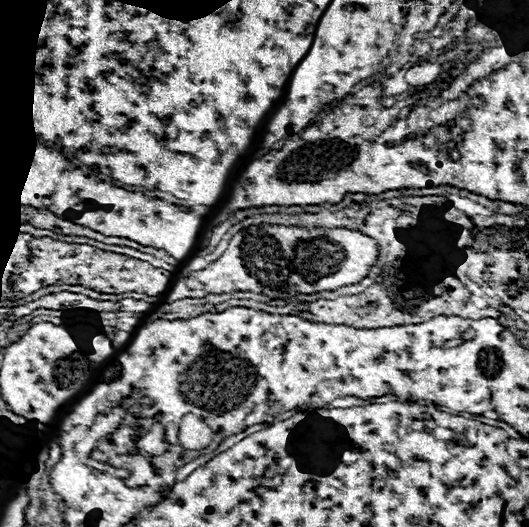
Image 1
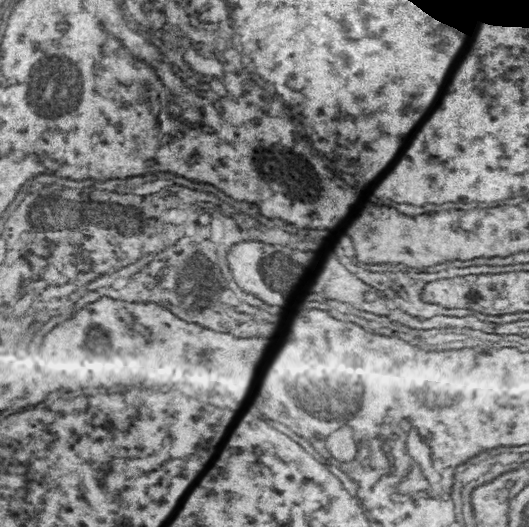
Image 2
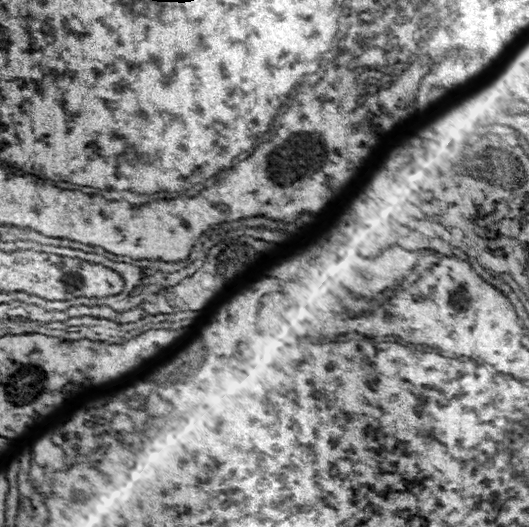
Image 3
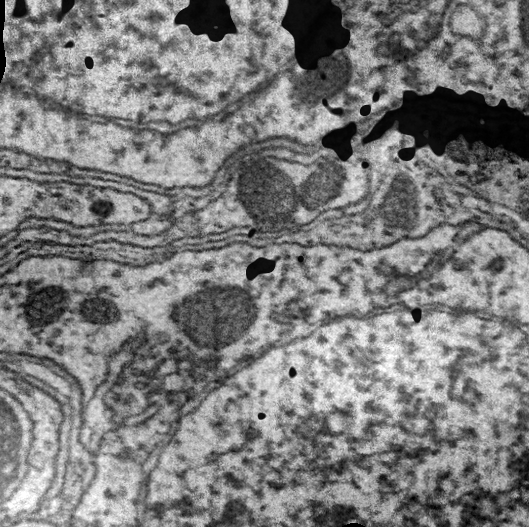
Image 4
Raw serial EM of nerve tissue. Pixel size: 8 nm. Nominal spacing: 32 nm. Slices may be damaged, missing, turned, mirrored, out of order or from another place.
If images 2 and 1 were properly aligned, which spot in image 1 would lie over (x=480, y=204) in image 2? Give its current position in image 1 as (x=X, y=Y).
(x=136, y=189)

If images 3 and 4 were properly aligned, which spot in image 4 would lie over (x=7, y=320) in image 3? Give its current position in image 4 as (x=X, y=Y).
(x=34, y=243)

